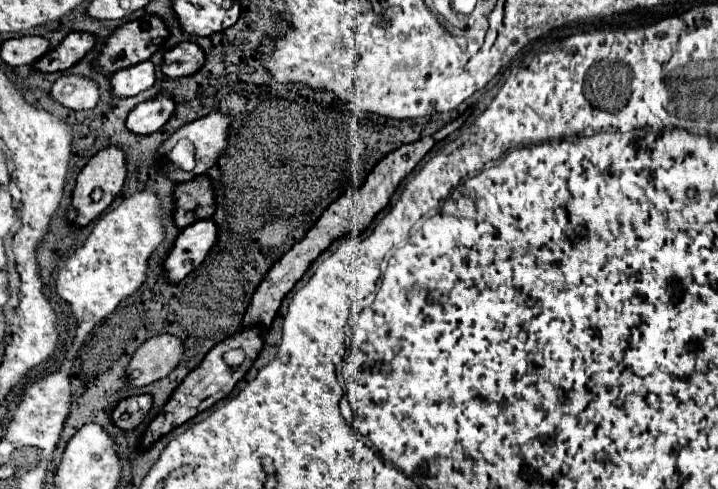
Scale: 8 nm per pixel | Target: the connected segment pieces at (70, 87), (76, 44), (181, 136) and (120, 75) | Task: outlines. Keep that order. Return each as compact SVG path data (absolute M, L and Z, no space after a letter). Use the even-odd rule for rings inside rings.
M62 76L52 84L50 96L68 110L90 110L98 104L98 84L82 76Z
M72 32L68 34L62 44L54 50L50 50L46 56L42 56L36 64L34 70L38 72L62 72L76 64L92 46L94 46L94 36L86 32Z
M212 112L206 118L194 120L186 126L182 126L178 132L174 132L158 150L158 156L162 156L166 160L166 156L170 154L170 150L174 148L174 144L178 140L188 140L194 146L194 160L196 160L196 168L190 174L170 174L168 178L172 182L186 182L192 180L200 174L204 174L208 168L212 168L216 164L216 158L220 156L220 152L226 148L226 130L228 130L228 122L230 118L226 114L220 112Z
M140 62L130 68L122 68L110 78L110 92L114 98L130 98L154 84L152 62Z

